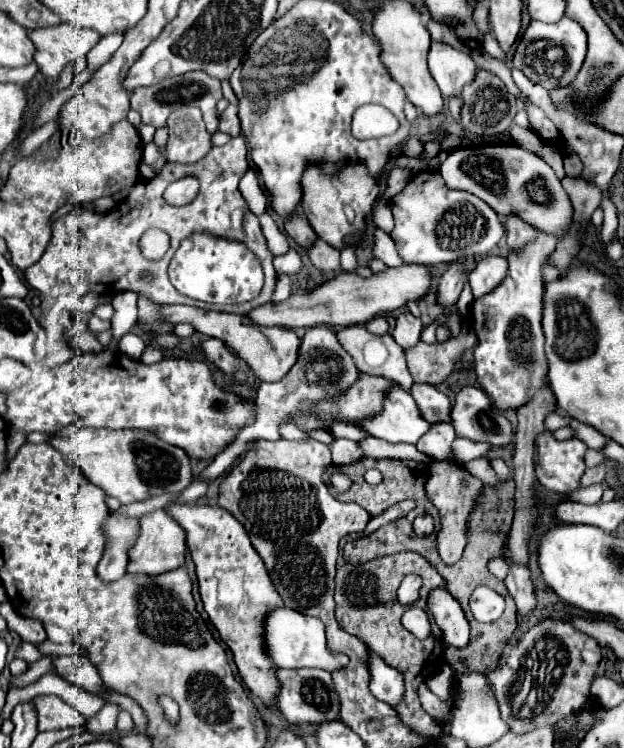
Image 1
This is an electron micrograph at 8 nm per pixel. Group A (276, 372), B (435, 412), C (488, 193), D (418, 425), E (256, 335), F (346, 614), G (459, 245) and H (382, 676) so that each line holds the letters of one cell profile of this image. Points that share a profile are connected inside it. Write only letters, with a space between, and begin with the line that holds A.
A E
B
C
D
F
G
H

